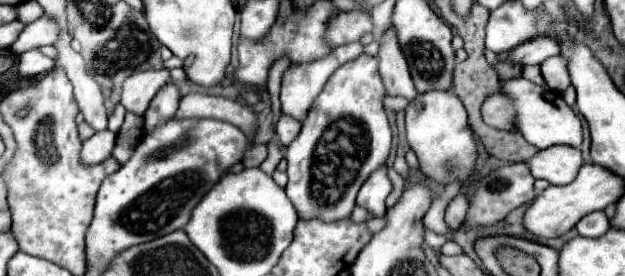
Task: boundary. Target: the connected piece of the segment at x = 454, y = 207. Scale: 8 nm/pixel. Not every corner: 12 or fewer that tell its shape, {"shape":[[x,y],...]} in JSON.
{"shape":[[462,189],[445,211],[445,221],[456,230],[464,223],[468,207]]}

